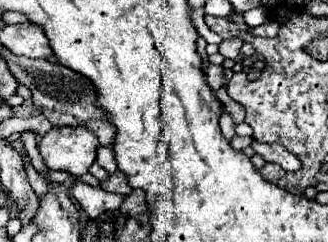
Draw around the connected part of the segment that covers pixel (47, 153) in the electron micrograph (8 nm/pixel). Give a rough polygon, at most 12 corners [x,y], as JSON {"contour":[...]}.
{"contour":[[83,126],[51,128],[39,142],[45,164],[75,178],[99,146]]}

